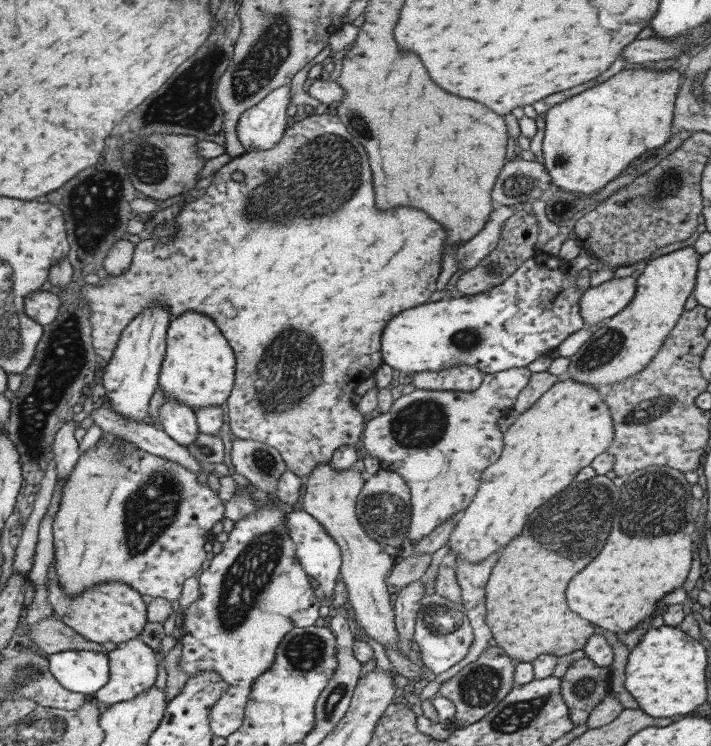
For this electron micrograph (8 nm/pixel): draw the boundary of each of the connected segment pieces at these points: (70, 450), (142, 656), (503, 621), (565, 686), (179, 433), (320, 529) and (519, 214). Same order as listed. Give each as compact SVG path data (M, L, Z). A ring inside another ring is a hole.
M78 421L64 423L60 430L56 431L53 442L55 462L57 464L57 475L62 478L61 486L65 485L68 475L74 470L76 461L81 455L78 451L78 440L75 437L75 430L79 427Z
M137 637L118 644L118 648L109 652L107 656L110 678L101 689L98 689L98 692L95 692L93 698L104 708L117 702L136 698L137 694L148 690L156 682L158 672L155 654L150 646L138 640Z
M596 475L592 479L586 481L572 481L563 491L560 491L556 496L553 496L550 500L547 500L542 506L539 506L533 513L530 513L522 534L514 537L504 548L504 558L500 556L500 560L495 562L491 575L486 584L486 625L490 627L490 633L494 640L498 643L498 647L504 650L504 653L508 654L508 657L512 658L517 663L532 663L535 659L538 659L542 654L552 653L552 656L562 657L564 655L571 654L577 650L583 650L588 639L594 634L594 625L568 610L566 606L566 586L568 582L574 578L574 574L578 574L588 562L592 562L592 558L596 558L596 554L602 550L602 546L606 544L606 538L610 536L610 528L612 528L612 518L615 517L616 502L620 498L622 487L613 484L612 479L606 477L606 475Z
M586 656L569 665L561 678L561 693L569 710L570 721L575 726L586 724L592 709L609 694L610 674L608 667L598 667Z
M164 399L160 406L159 420L164 432L168 433L178 444L189 445L199 432L195 411L176 399Z
M287 512L286 526L290 538L294 541L296 556L299 558L302 568L309 574L316 588L321 591L322 600L330 598L341 574L341 550L334 539L326 532L326 529L307 512Z
M516 211L501 228L500 242L478 266L462 273L457 281L457 289L464 295L478 294L487 291L493 286L503 283L525 260L532 259L536 250L534 245L539 235L539 226L536 215L526 211Z

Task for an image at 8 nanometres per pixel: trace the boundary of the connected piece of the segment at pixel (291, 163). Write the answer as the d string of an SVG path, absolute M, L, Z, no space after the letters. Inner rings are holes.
M312 114L304 118L302 122L295 122L292 128L288 127L276 147L264 151L245 152L238 157L233 157L226 166L214 174L215 180L206 188L205 194L201 197L197 196L195 200L189 200L184 207L179 206L172 212L171 223L175 224L177 232L170 237L170 241L150 239L140 242L135 246L132 264L128 270L119 275L108 275L107 279L102 279L100 286L84 285L81 288L81 298L83 302L87 302L89 312L91 312L89 321L92 325L94 350L106 361L112 358L125 326L128 326L128 323L145 308L152 305L164 305L169 309L172 318L188 311L211 316L233 348L236 359L234 387L228 395L226 404L229 406L230 430L238 439L252 439L273 446L283 458L286 468L301 478L310 474L316 465L328 463L339 446L359 447L361 445L360 440L362 440L366 423L364 415L353 401L356 387L373 377L378 367L383 364L380 334L386 322L392 316L412 306L426 304L426 300L434 294L436 278L442 268L442 246L446 240L446 230L442 228L442 224L432 222L432 218L424 214L422 210L406 208L406 206L392 208L392 210L378 210L374 206L374 188L372 188L372 172L368 166L368 154L356 140L350 140L346 144L346 134L348 134L346 130L346 126L342 124L338 116ZM314 154L319 154L317 159L310 160L310 156ZM235 172L241 172L245 176L243 182L232 180L231 176Z

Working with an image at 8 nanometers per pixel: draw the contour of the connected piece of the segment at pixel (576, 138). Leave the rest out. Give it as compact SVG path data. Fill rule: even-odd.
M622 69L606 82L588 88L546 112L543 166L560 189L589 195L612 182L621 170L653 148L663 147L673 134L673 111L680 72Z

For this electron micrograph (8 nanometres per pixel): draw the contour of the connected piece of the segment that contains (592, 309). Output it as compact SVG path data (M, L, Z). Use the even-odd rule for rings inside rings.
M628 276L586 289L579 300L579 313L586 326L595 329L628 306L636 292L636 281L637 278Z

